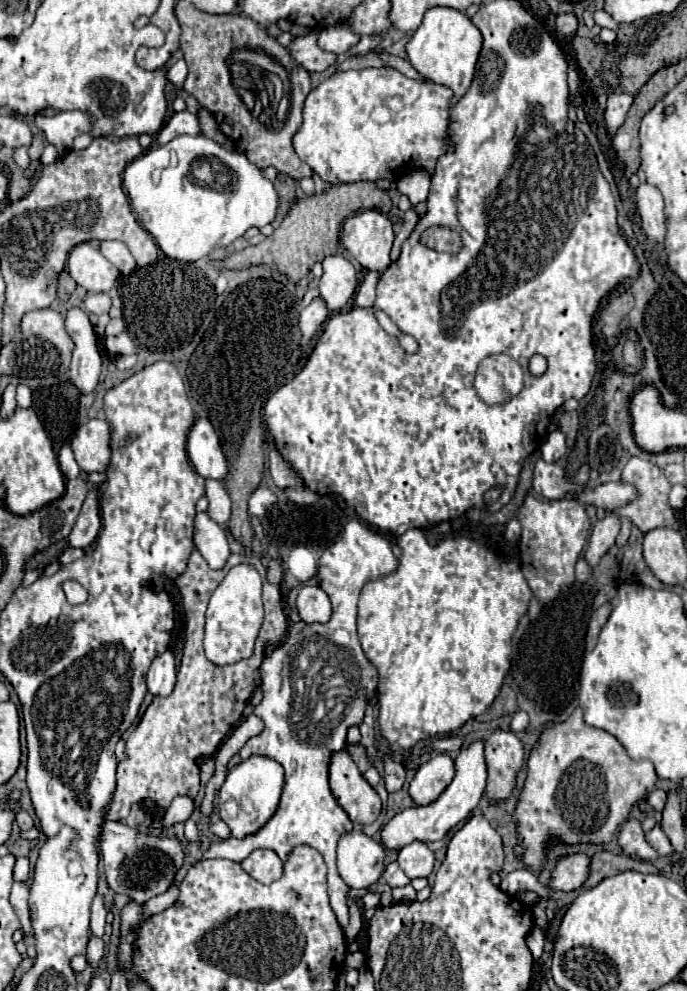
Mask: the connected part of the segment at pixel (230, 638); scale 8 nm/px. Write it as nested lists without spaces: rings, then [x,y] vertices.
[[[240,563],[228,571],[222,583],[210,597],[206,611],[206,637],[204,649],[206,657],[215,665],[228,665],[247,659],[254,651],[254,641],[264,619],[262,609],[262,579],[260,573],[248,565]]]

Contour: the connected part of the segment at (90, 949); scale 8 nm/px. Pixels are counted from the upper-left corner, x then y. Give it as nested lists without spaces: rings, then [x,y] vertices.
[[[90,935],[84,957],[86,957],[86,961],[88,961],[90,967],[96,967],[98,965],[98,961],[104,957],[104,941],[102,941],[102,937]]]

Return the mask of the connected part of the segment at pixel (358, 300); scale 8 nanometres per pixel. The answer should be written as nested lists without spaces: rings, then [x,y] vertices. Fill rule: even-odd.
[[[370,271],[366,277],[364,277],[364,281],[362,281],[362,285],[358,287],[358,291],[355,294],[355,305],[358,307],[372,307],[374,305],[374,291],[376,291],[376,283],[378,283],[378,273],[376,271]]]

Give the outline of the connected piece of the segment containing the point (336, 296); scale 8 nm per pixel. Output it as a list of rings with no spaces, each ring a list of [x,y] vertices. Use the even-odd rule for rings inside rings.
[[[330,255],[322,265],[324,275],[320,279],[320,297],[324,297],[332,313],[342,311],[356,291],[356,271],[352,263],[342,255]]]

